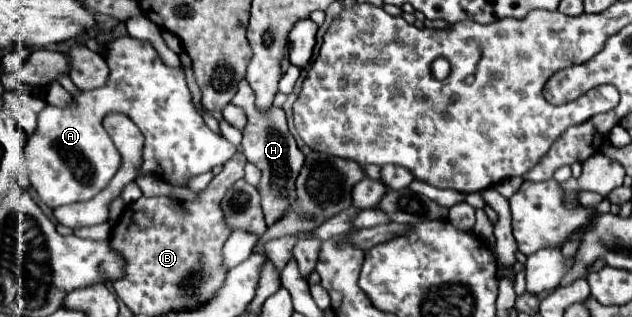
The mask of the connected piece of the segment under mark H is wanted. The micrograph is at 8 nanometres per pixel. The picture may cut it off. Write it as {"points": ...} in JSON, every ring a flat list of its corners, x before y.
{"points":[[246,78,238,82,238,92,236,92,231,103,242,108,246,112,246,128,242,130,244,140,242,140,242,150,244,156,248,158,248,162,256,164,262,172,260,184,258,184,258,192,262,198,262,210,266,216,266,224,272,226,274,222,282,220,286,216,286,212,292,208,292,204,296,202,296,188,294,182,302,170,304,164,304,154,298,150,294,136,288,132,286,126,286,116,284,116,283,108,272,106,270,110,262,112,255,105,256,96,248,86]]}

